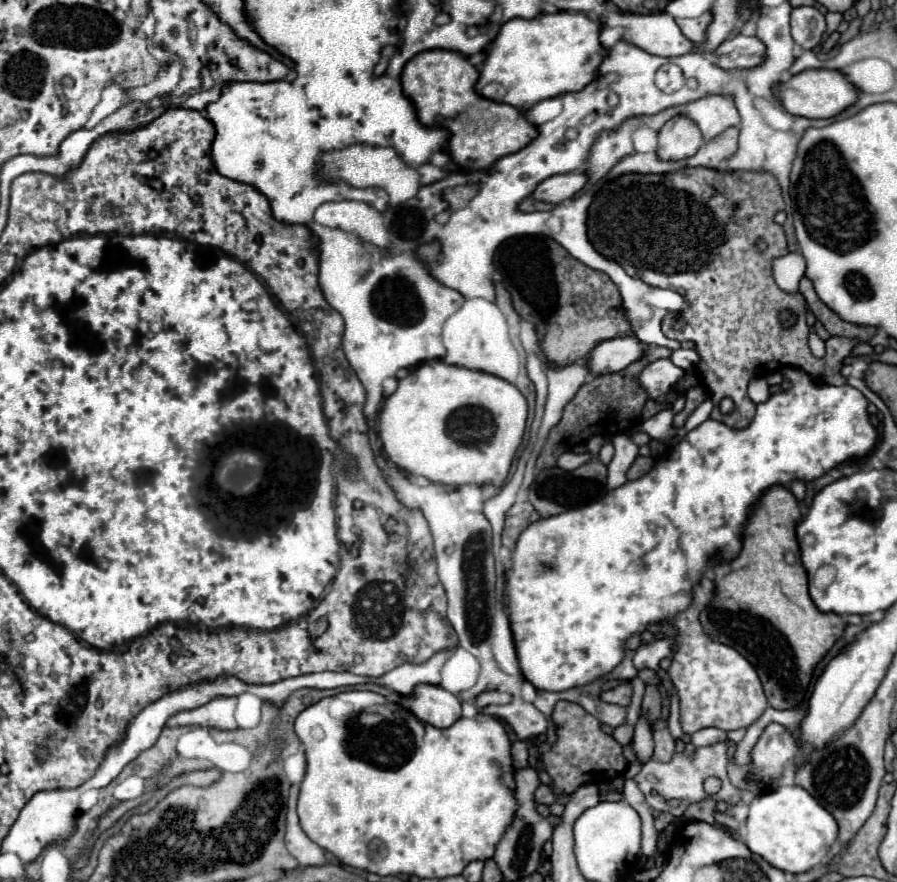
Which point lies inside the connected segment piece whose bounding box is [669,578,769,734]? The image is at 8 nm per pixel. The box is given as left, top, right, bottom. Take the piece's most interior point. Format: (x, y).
(717, 687)

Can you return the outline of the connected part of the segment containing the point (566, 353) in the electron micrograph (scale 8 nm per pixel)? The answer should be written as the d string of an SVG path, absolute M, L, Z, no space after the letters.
M519 236L503 242L495 254L495 266L511 292L515 310L535 324L543 356L559 366L585 362L597 344L631 330L611 278L575 260L549 236Z

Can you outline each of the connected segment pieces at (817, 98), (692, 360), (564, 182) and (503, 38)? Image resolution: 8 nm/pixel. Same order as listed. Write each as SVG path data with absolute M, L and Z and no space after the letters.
M805 70L795 74L789 82L779 84L779 100L787 112L805 118L833 118L857 102L857 88L839 70Z
M681 348L681 350L675 350L671 354L671 360L673 360L673 364L677 364L681 368L691 370L691 368L697 368L697 364L699 364L701 358L699 358L697 350L685 350L685 348Z
M569 172L569 174L555 174L547 180L543 180L535 192L531 194L531 198L535 200L545 200L545 202L553 202L559 204L567 198L573 198L585 184L587 184L589 176L585 172Z
M581 12L539 14L533 20L513 18L503 24L497 38L489 44L477 90L489 82L499 82L507 88L503 102L515 108L529 108L559 94L579 92L597 78L601 60L607 56L599 34L601 24Z

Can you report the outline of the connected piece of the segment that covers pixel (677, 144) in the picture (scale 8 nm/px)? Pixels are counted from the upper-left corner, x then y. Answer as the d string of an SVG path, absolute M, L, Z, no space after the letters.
M675 116L659 132L657 158L667 162L685 160L691 158L701 144L703 138L697 126L693 126L693 122L685 122L685 118L681 116Z

